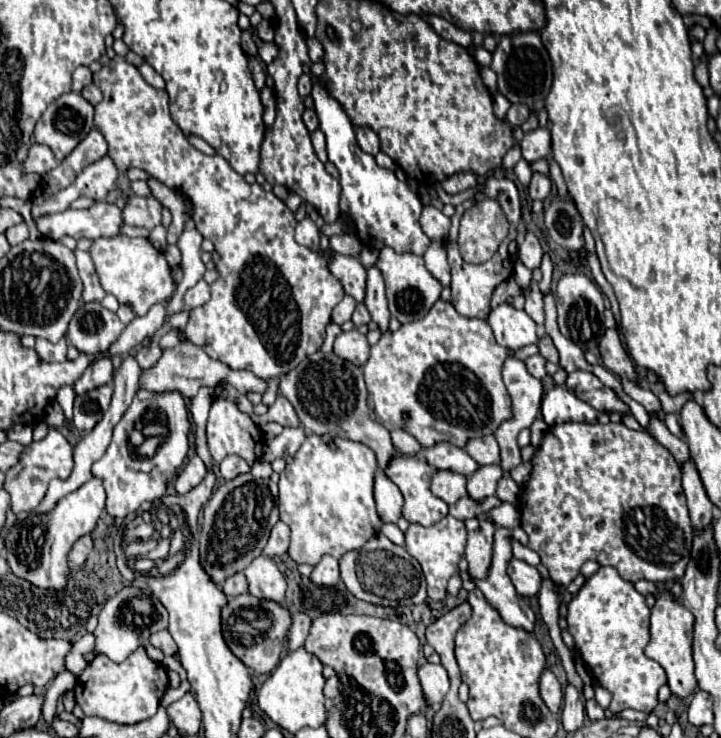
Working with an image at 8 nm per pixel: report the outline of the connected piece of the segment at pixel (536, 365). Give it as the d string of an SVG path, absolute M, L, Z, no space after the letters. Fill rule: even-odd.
M532 355L532 357L526 359L526 367L534 377L544 377L546 375L544 363L546 363L546 359L542 355Z

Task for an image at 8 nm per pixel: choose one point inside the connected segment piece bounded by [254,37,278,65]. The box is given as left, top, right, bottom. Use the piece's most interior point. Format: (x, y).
(268, 51)

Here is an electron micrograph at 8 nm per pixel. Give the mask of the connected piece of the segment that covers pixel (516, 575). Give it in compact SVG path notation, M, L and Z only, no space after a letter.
M510 559L508 563L508 577L512 579L516 591L522 597L534 597L538 593L540 585L540 573L536 567L520 561L520 559Z

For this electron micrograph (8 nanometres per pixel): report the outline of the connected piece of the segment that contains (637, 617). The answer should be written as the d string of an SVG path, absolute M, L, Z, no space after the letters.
M600 567L584 585L582 589L570 599L568 603L568 631L576 641L576 649L582 661L590 667L596 681L606 687L614 699L610 703L610 711L616 713L620 709L636 709L650 713L658 705L658 689L666 683L666 673L662 665L648 659L644 655L644 647L648 645L648 627L650 627L650 609L646 605L644 595L640 595L632 583L624 581L614 567Z

